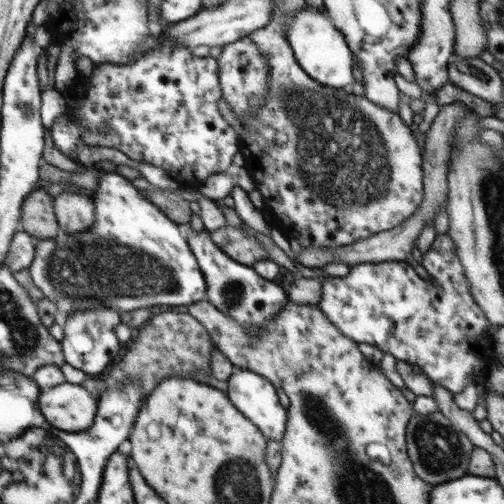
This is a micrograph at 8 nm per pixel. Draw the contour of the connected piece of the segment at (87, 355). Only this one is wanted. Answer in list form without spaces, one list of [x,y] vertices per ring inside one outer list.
[[[114,308],[83,311],[68,315],[61,321],[63,325],[62,358],[75,369],[86,375],[98,375],[120,354],[120,343],[115,334],[117,325],[122,324],[122,313]]]

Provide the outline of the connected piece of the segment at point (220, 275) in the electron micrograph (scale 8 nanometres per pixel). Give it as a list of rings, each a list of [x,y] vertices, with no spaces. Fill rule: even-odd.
[[[188,229],[189,247],[196,257],[198,266],[206,279],[207,302],[218,308],[226,317],[232,317],[238,325],[260,326],[266,325],[274,315],[278,315],[284,305],[290,302],[284,290],[273,281],[262,278],[251,266],[240,264],[222,252],[211,239],[208,230],[198,232]]]

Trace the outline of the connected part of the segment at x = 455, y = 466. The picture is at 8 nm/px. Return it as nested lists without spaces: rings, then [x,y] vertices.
[[[440,411],[432,414],[414,412],[407,426],[406,438],[407,452],[413,462],[415,473],[431,486],[469,474],[469,458],[475,447]]]

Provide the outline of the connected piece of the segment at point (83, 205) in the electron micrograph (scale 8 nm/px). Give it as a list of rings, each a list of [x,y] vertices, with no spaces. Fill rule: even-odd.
[[[63,191],[54,197],[53,205],[60,230],[76,234],[93,225],[95,208],[90,193]]]

